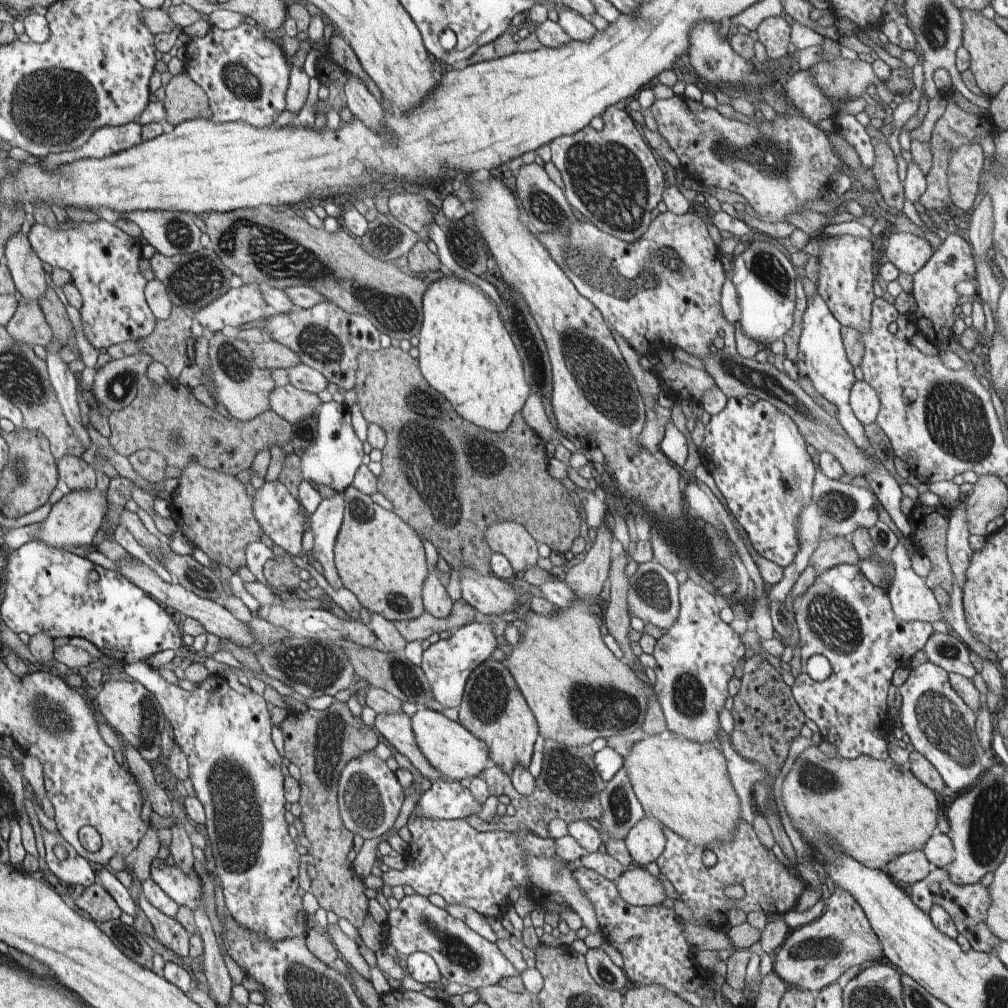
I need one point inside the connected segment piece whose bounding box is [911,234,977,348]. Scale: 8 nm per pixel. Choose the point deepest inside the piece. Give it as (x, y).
(934, 289)

